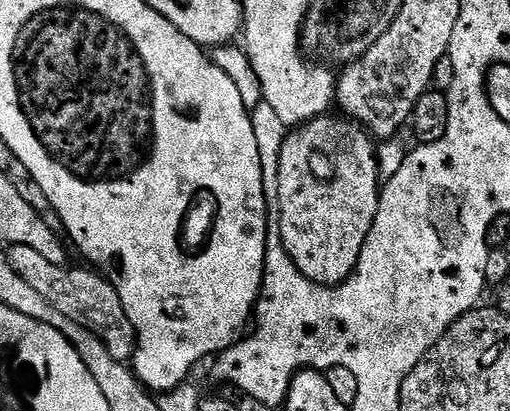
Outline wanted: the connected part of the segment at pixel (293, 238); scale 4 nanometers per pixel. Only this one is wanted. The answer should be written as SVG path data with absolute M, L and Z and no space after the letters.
M346 117L331 118L314 119L303 124L302 127L294 128L288 134L291 136L284 141L283 148L279 151L279 227L277 227L277 233L283 238L283 244L293 265L306 279L326 287L337 287L355 272L355 266L361 257L361 249L365 245L365 237L369 237L369 229L373 229L373 221L377 217L381 178L379 179L379 163L375 160L374 145L376 146L376 144L373 142L372 136L368 135L358 123L353 123Z

